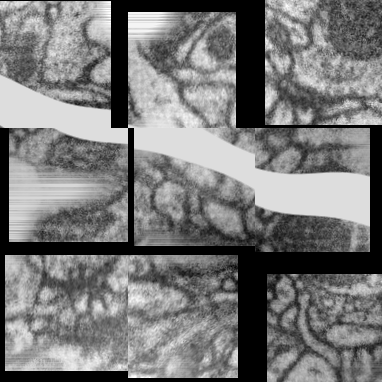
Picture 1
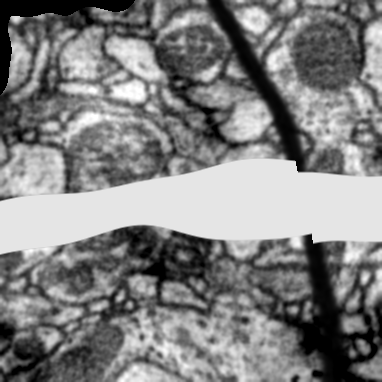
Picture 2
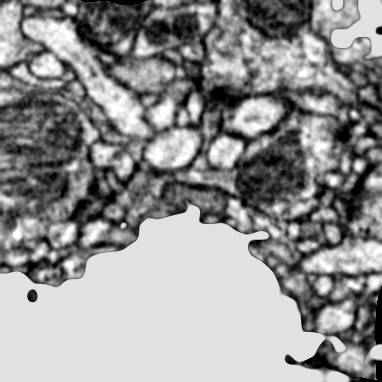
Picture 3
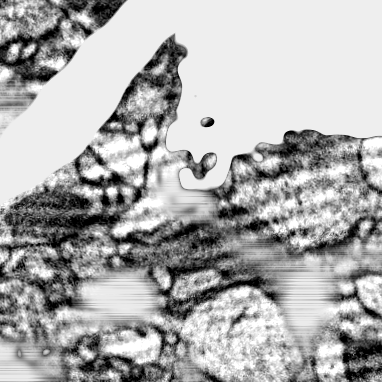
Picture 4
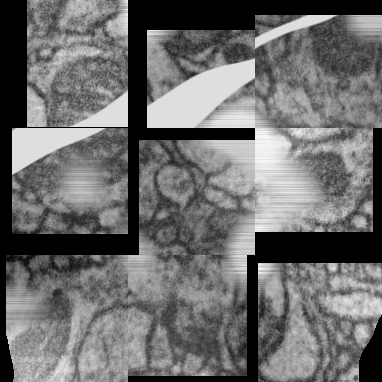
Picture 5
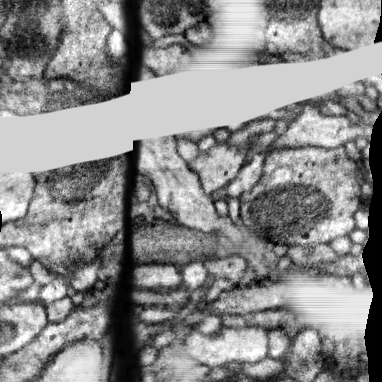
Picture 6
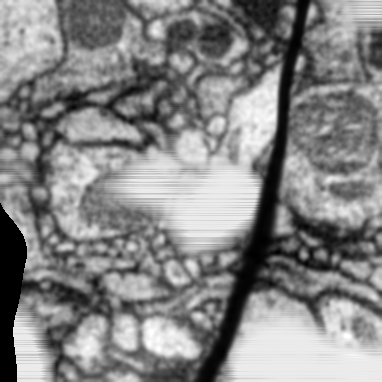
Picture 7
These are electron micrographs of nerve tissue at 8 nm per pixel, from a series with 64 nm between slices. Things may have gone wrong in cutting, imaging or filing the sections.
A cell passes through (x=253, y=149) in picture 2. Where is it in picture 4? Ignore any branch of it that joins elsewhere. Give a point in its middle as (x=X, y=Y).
(x=123, y=155)

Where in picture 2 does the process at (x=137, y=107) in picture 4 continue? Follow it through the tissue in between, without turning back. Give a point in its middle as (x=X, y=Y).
(x=219, y=96)

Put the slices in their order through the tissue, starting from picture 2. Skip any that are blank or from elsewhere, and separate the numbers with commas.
2, 3, 5, 1, 7, 6, 4

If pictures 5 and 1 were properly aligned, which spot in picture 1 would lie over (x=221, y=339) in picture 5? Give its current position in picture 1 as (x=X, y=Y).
(x=228, y=363)

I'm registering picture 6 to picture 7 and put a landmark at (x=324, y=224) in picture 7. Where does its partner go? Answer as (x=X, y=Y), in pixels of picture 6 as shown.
(x=78, y=257)

